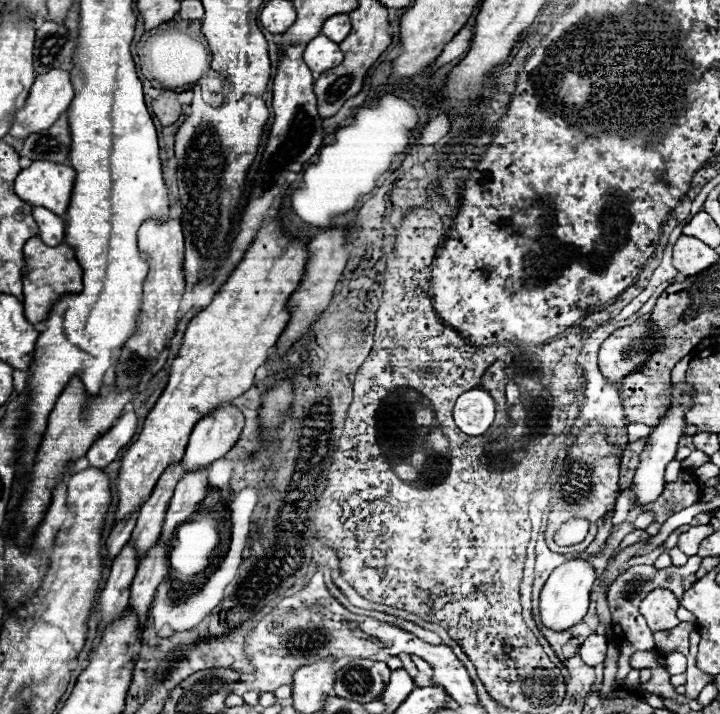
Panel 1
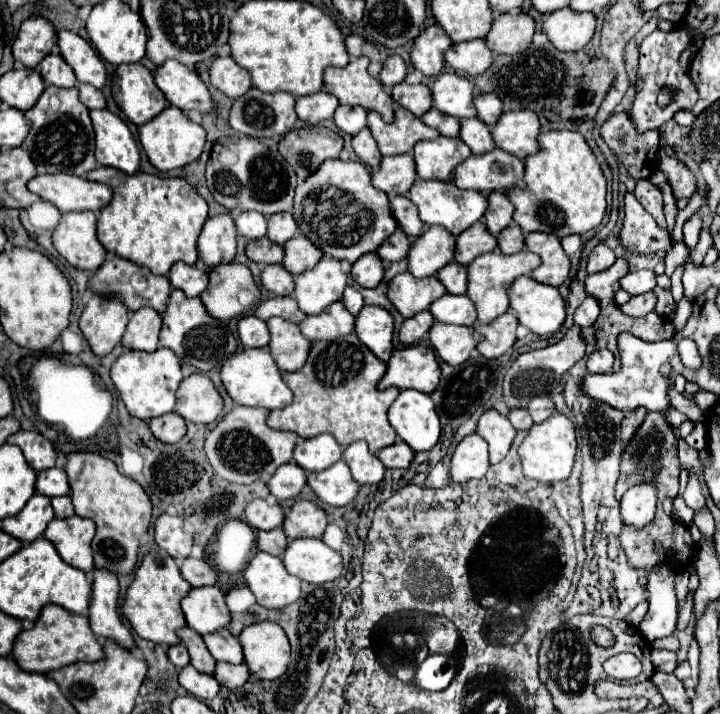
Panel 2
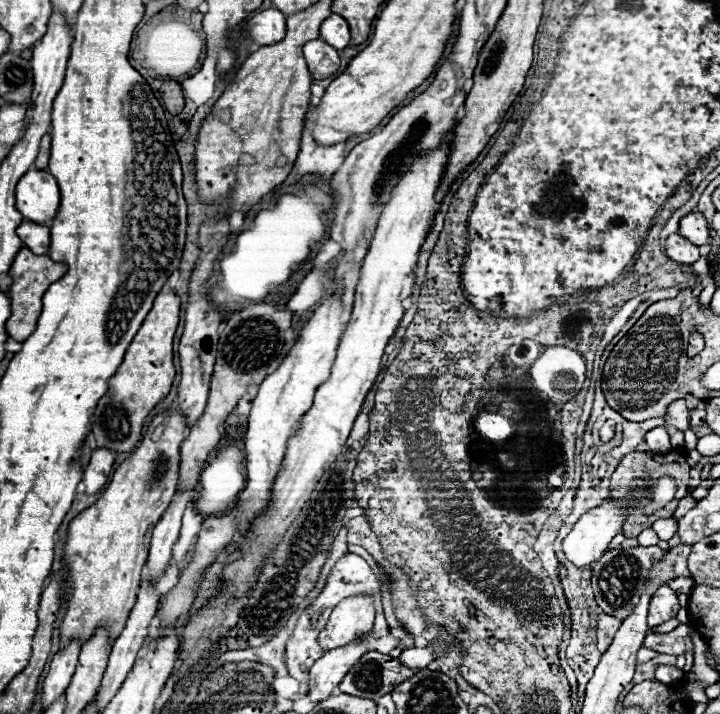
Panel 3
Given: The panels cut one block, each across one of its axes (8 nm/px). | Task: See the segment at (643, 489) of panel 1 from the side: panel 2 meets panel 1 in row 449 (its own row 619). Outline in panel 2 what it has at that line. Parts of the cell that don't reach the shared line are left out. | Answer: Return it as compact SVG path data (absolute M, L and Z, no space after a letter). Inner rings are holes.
M654 564L648 574L648 614L638 626L640 634L648 640L660 640L676 632L678 608L676 608L676 590L674 590L674 572L668 564Z

